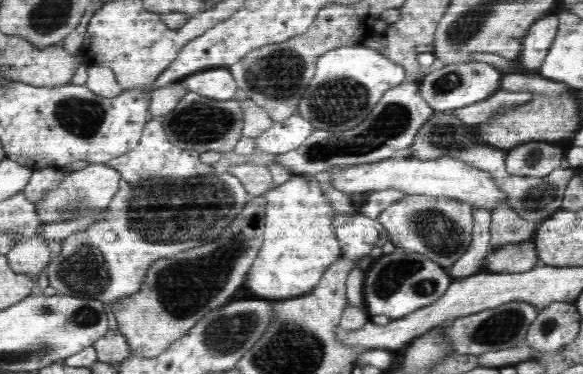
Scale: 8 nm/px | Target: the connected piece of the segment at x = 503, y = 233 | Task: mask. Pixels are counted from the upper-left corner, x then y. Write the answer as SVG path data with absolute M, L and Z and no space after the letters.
M506 204L498 205L491 213L491 249L528 241L536 234L537 226L537 223L519 219Z

